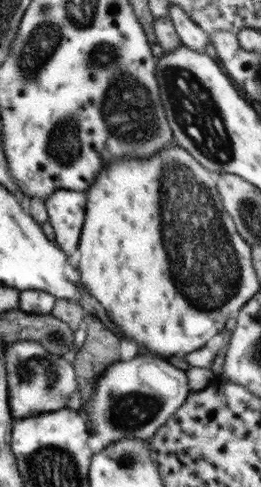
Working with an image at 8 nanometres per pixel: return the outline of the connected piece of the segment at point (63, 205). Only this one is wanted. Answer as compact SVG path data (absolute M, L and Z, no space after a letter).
M55 190L45 200L48 220L56 235L55 242L70 256L78 248L85 219L86 192Z

